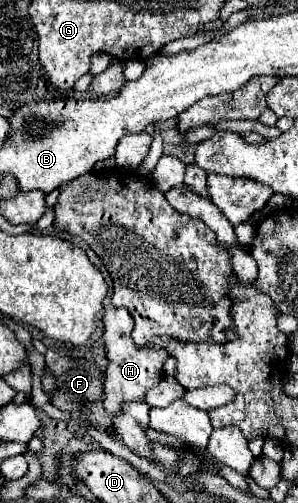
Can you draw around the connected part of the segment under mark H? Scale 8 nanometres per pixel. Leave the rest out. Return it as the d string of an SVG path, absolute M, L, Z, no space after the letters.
M109 309L103 315L103 341L107 347L107 357L109 365L105 369L105 399L103 407L107 415L113 419L113 415L121 413L121 407L129 401L143 401L147 391L151 391L163 377L163 363L167 361L167 351L165 349L141 349L133 343L131 331L133 331L133 317L125 309Z

